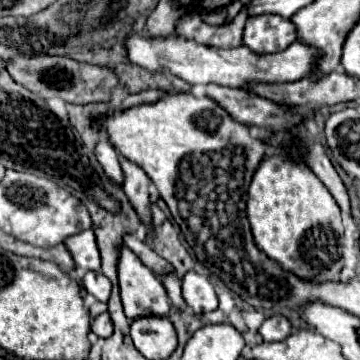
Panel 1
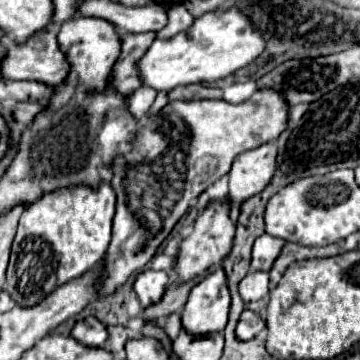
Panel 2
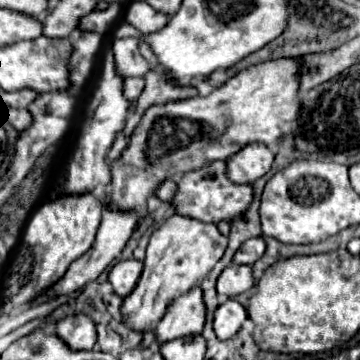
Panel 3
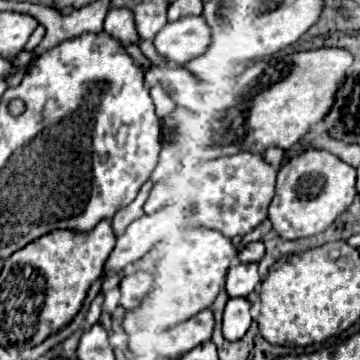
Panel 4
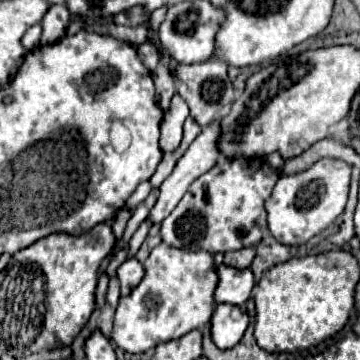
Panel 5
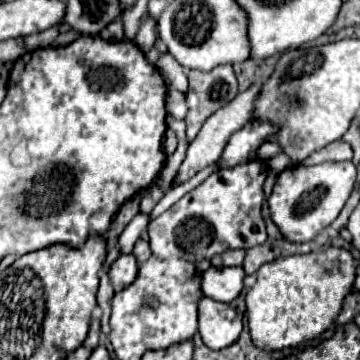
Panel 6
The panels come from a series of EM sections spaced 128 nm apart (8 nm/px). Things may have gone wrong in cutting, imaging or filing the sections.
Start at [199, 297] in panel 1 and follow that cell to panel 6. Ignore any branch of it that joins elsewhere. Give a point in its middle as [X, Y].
[122, 272]

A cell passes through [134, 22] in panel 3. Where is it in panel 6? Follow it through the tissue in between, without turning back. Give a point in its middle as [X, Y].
[203, 30]

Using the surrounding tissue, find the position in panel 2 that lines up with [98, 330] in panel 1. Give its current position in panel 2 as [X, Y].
[261, 330]

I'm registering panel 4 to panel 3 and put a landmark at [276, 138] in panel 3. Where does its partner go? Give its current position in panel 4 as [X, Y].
[287, 134]

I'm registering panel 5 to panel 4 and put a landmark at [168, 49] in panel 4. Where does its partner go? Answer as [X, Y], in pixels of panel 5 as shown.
[169, 41]

